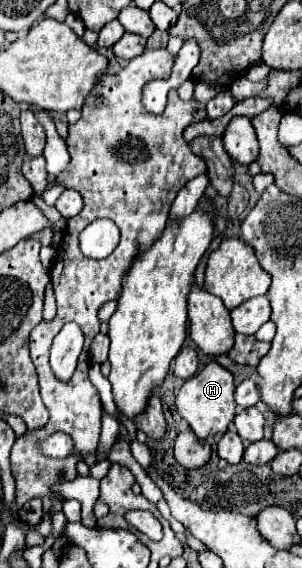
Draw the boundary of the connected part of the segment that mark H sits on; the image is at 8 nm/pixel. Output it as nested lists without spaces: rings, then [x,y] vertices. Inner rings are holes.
[[[210,361],[202,371],[196,373],[196,377],[188,379],[178,395],[176,395],[176,407],[182,419],[188,421],[190,429],[200,437],[208,439],[216,433],[226,433],[228,425],[232,423],[236,415],[236,401],[234,401],[234,377],[228,369],[218,365],[216,361]]]

